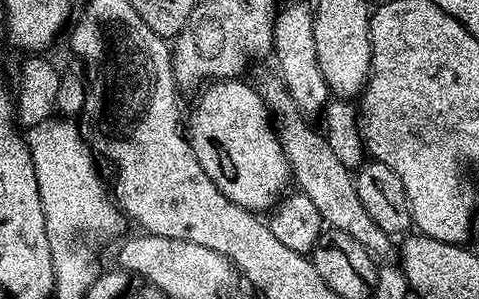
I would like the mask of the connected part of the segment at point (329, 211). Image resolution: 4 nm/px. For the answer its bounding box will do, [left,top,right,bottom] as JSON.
[264,81,395,257]

